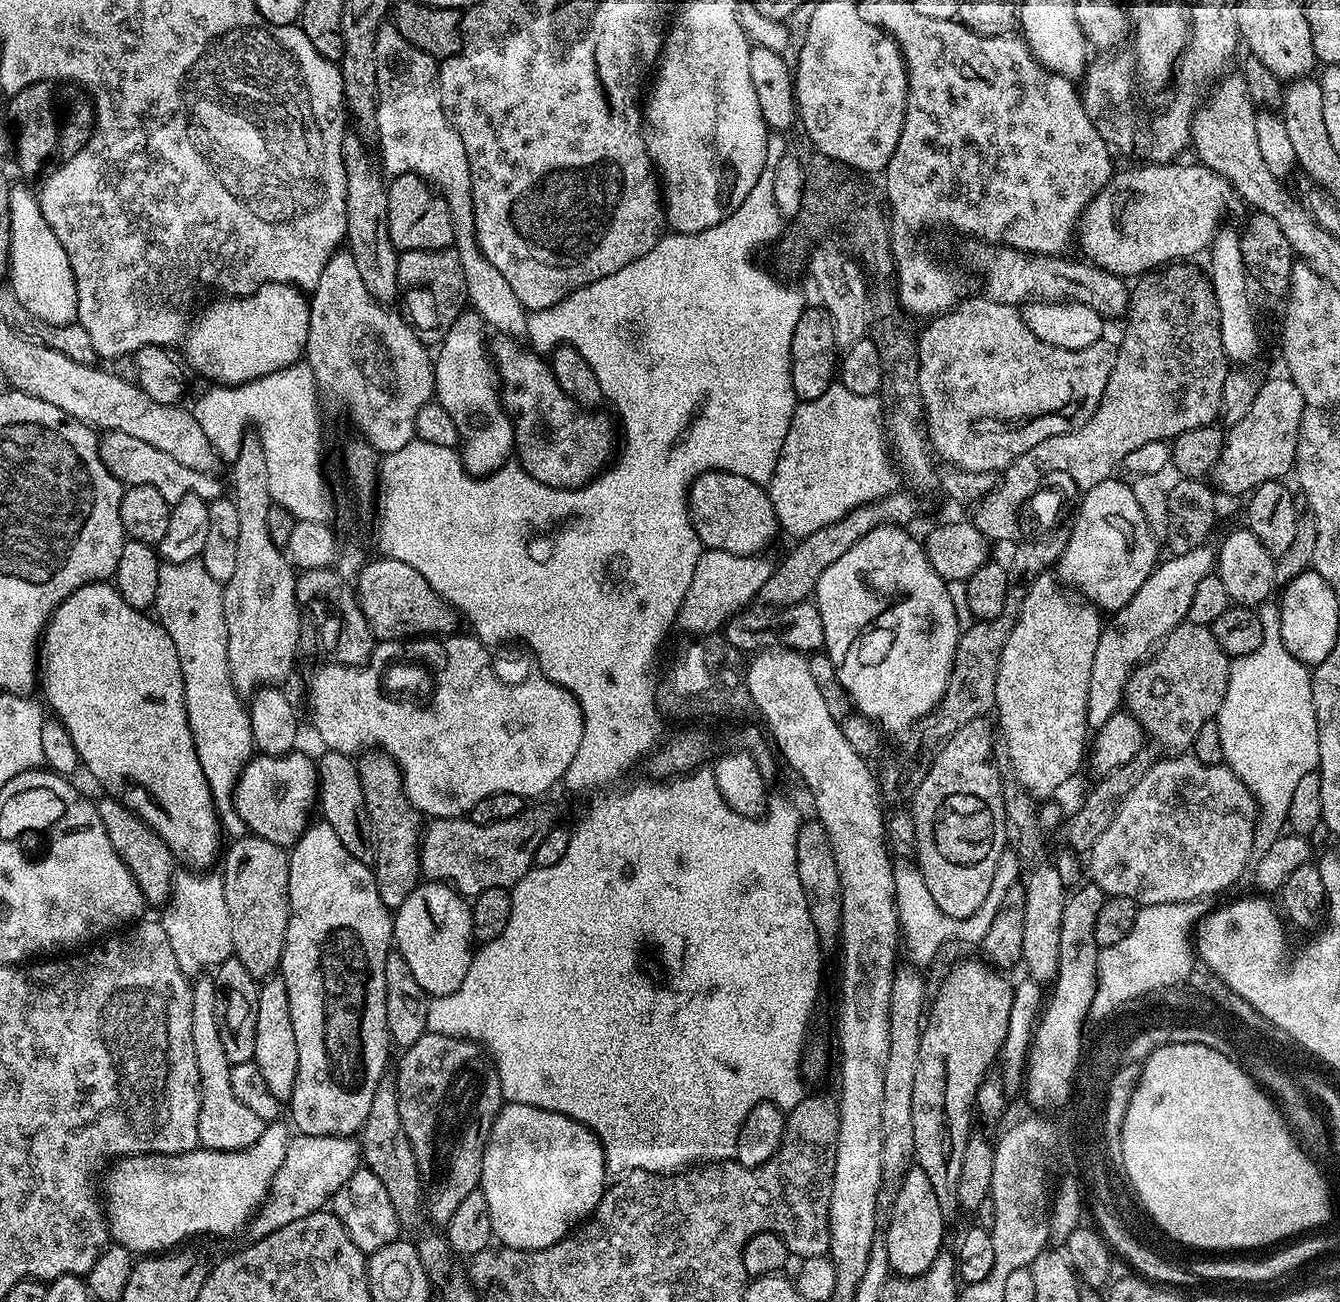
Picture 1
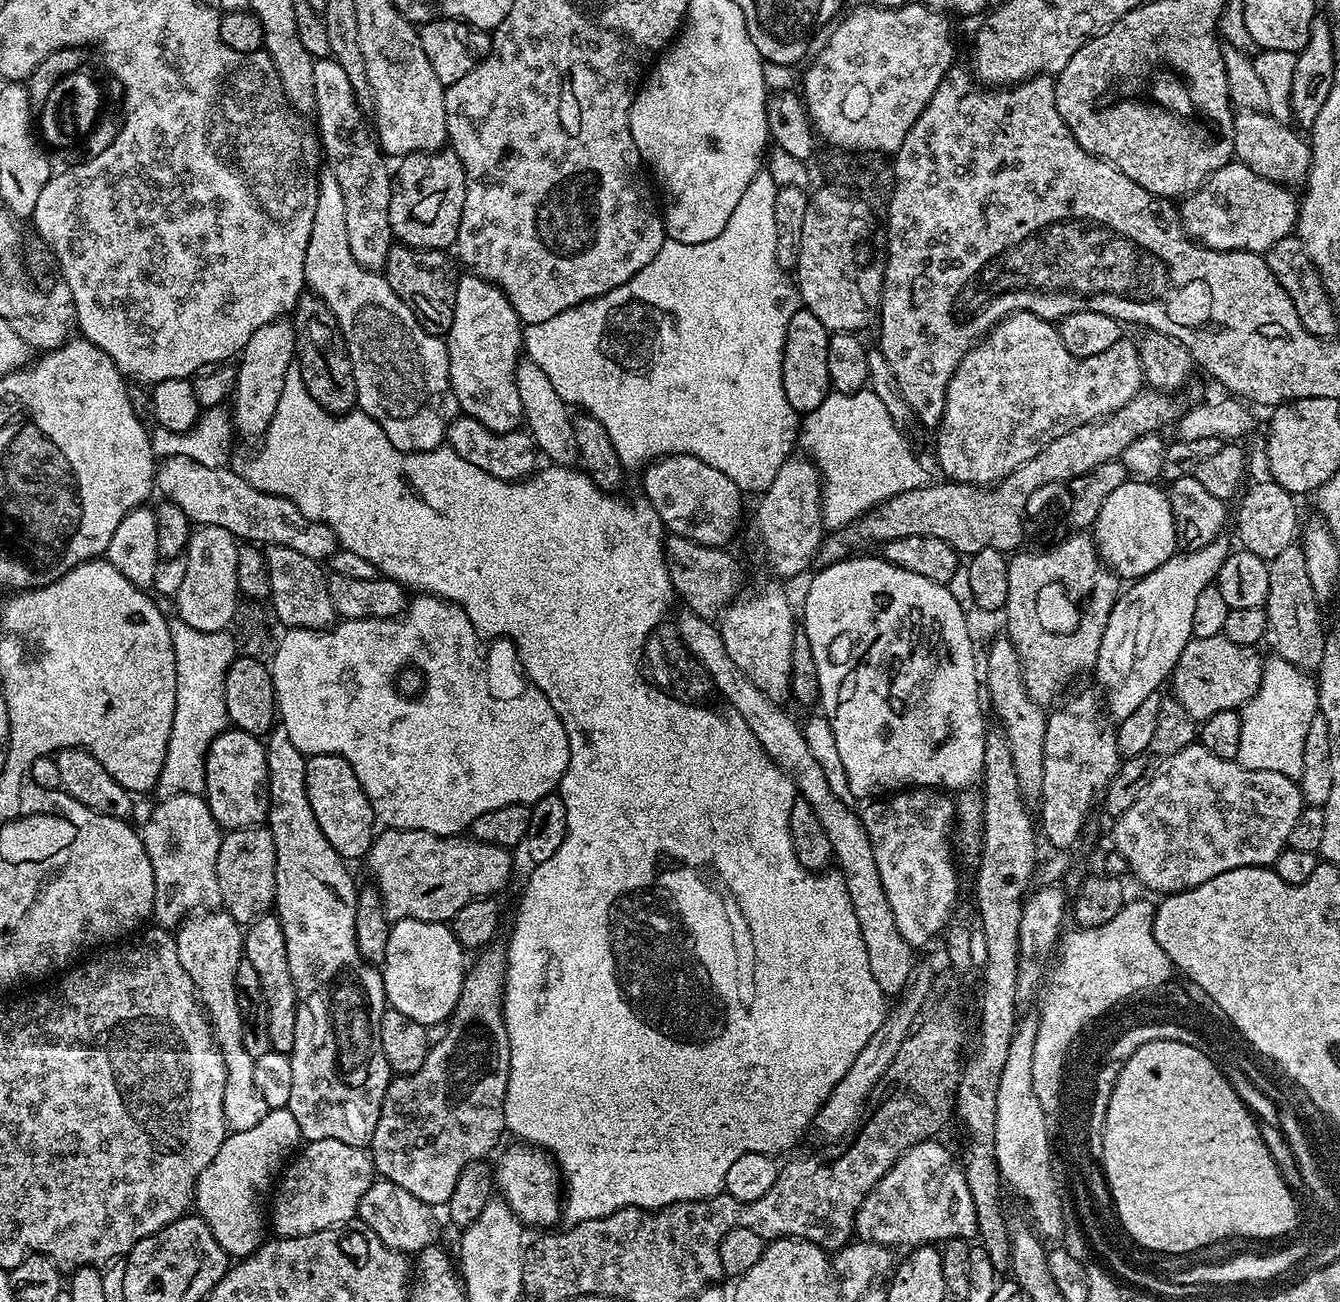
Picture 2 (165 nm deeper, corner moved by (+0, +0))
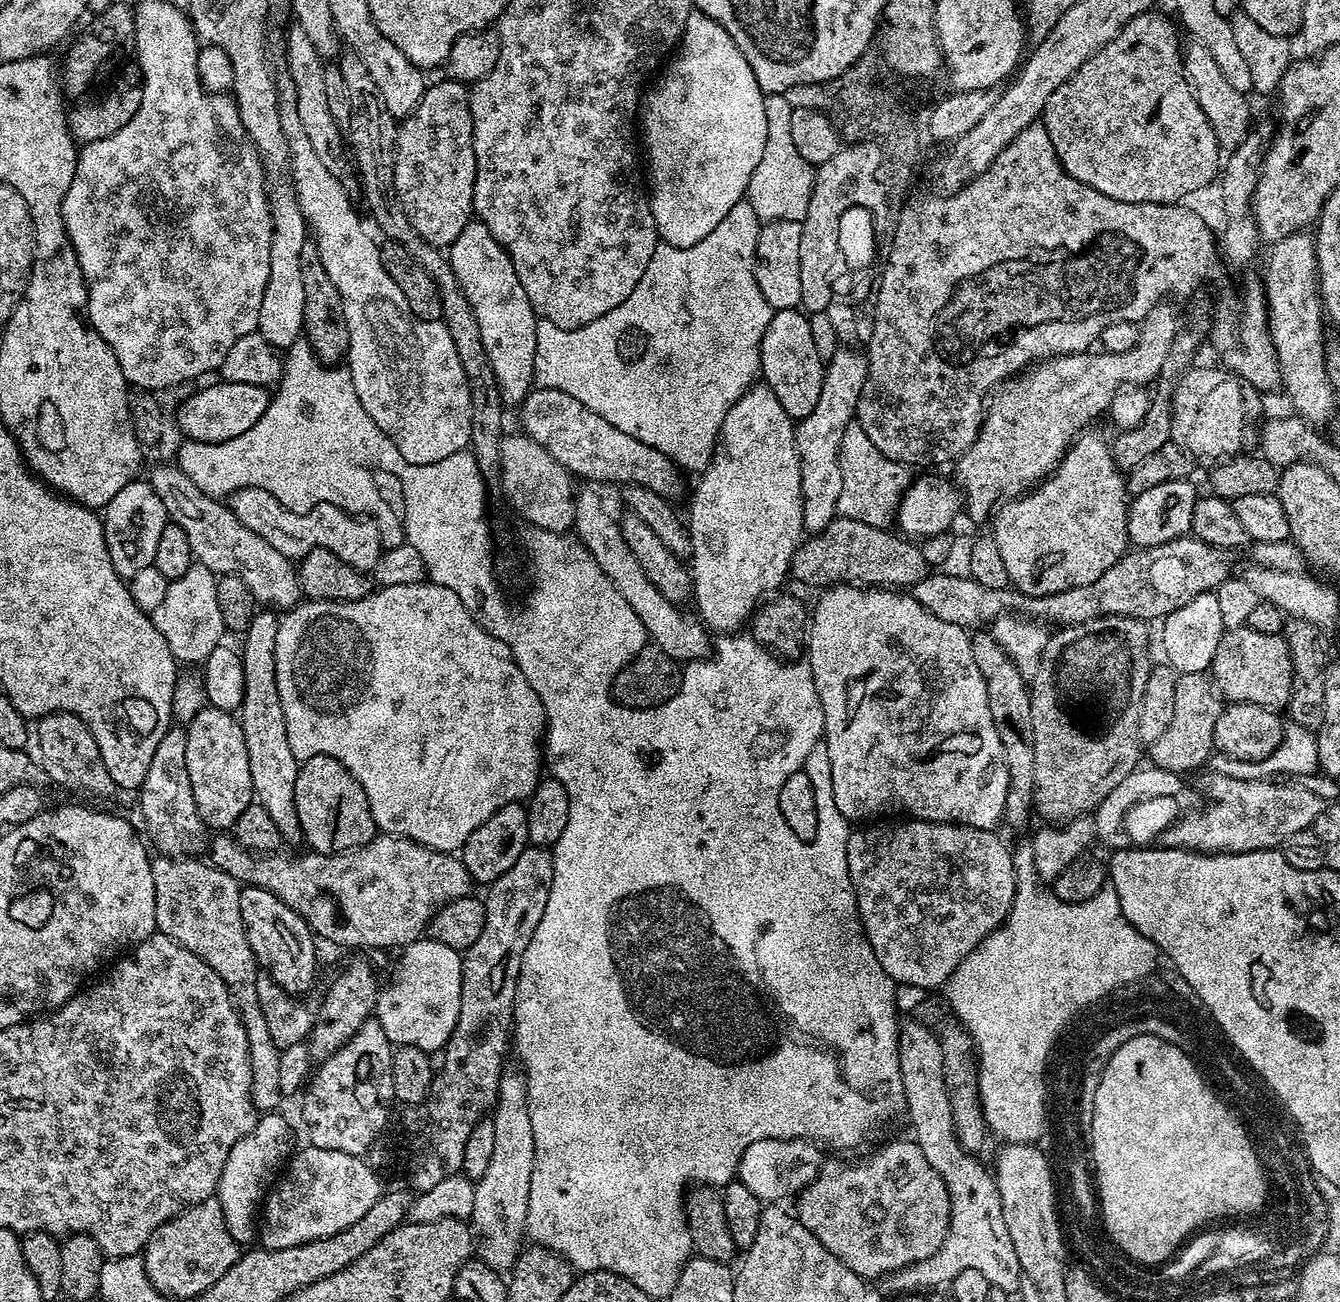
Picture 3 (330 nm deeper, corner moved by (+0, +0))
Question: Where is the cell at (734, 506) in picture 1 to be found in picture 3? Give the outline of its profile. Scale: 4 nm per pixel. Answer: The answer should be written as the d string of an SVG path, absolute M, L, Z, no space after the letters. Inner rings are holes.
M541 388L529 392L524 403L519 405L520 424L523 435L530 437L538 446L542 446L551 456L560 463L567 472L572 473L573 477L584 479L584 482L596 482L601 480L604 484L620 484L627 486L630 484L641 484L643 488L657 492L665 498L673 498L680 492L680 472L672 465L672 460L667 451L661 450L646 442L638 442L630 434L626 434L620 429L619 423L612 424L607 415L602 412L590 410L590 406L582 406L578 398L570 398L557 388Z

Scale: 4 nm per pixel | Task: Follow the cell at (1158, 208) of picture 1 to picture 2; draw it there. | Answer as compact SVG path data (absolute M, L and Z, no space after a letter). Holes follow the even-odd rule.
M1232 160L1189 193L1178 211L1184 232L1196 243L1210 249L1264 254L1296 227L1299 199L1291 192L1285 185L1264 179L1240 161Z

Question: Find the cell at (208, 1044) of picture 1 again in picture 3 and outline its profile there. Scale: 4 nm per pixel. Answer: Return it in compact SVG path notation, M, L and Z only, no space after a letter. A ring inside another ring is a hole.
M163 854L153 859L156 926L159 935L169 936L174 942L186 946L186 950L203 958L228 987L232 1003L240 1013L242 1026L246 1026L252 1071L252 1101L261 1113L268 1114L279 1109L276 1107L280 1099L286 1096L280 1084L282 1049L274 1046L274 1038L266 1026L262 1005L258 1002L260 972L254 950L250 950L250 942L246 938L242 910L238 910L241 885L230 878L230 874L213 868L211 863L196 859L200 858L177 858Z

